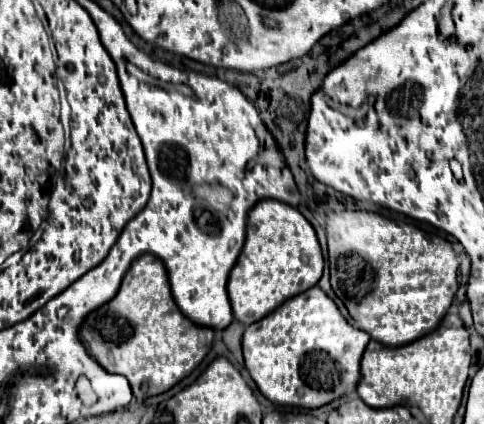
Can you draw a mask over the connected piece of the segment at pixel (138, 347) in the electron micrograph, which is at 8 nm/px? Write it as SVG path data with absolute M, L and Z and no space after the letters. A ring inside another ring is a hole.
M145 253L131 263L119 293L99 311L87 315L81 325L81 341L89 355L109 373L125 375L137 399L169 391L187 377L207 355L213 329L185 317L171 297L167 269L157 255Z

